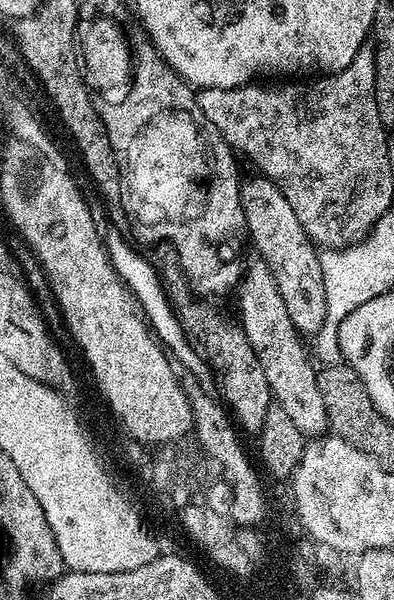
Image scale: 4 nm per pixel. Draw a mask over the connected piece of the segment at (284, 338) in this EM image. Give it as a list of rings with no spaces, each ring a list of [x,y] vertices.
[[[253,258],[250,264],[248,261],[244,265],[236,296],[241,310],[241,329],[247,334],[247,342],[251,342],[251,350],[255,350],[255,358],[259,358],[259,366],[263,366],[263,375],[267,377],[267,386],[274,401],[307,438],[326,435],[330,427],[327,405],[323,403],[323,393],[319,390],[317,381],[318,369],[313,368],[314,361],[311,356],[309,361],[309,356],[301,345],[303,337],[291,322],[291,314],[287,314],[283,294],[279,294],[279,286],[275,282],[275,274],[271,274],[265,260]]]

